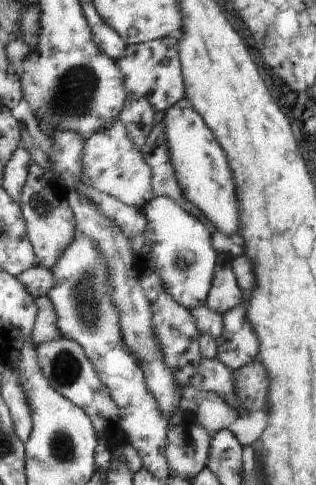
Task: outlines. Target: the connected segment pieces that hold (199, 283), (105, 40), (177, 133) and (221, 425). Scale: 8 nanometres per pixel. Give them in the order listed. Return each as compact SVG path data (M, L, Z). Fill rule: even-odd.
M154 197L142 209L147 220L144 234L152 239L149 250L151 267L157 271L164 290L180 306L193 311L205 304L214 276L217 254L212 246L211 234L203 222L195 219L168 197Z
M84 3L82 8L98 50L115 61L121 59L127 46L125 40L122 40L120 35L102 20L92 3Z
M186 97L167 108L162 122L170 162L181 186L181 194L199 208L222 234L229 237L239 234L239 202L232 169L210 127L206 126L199 114L196 114L196 110Z
M204 391L196 399L195 415L197 421L213 435L219 430L230 428L230 425L240 418L237 410L229 405L225 398L216 393Z

